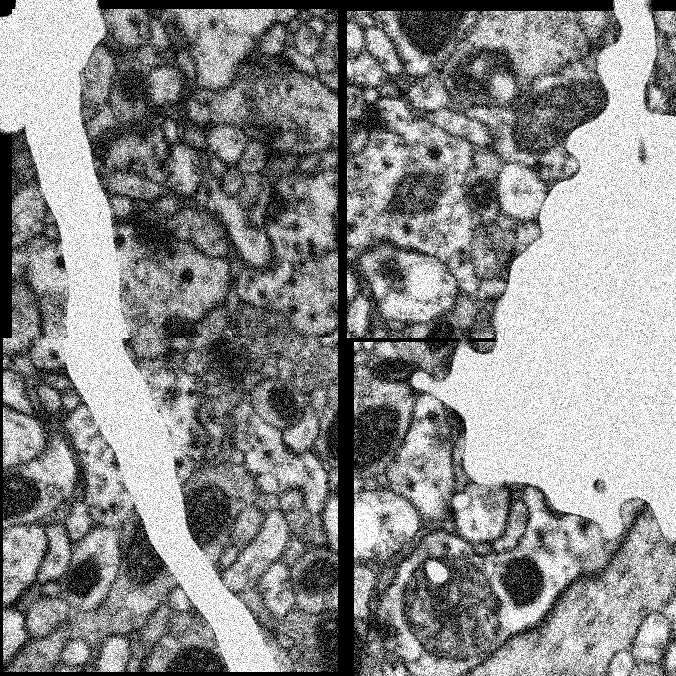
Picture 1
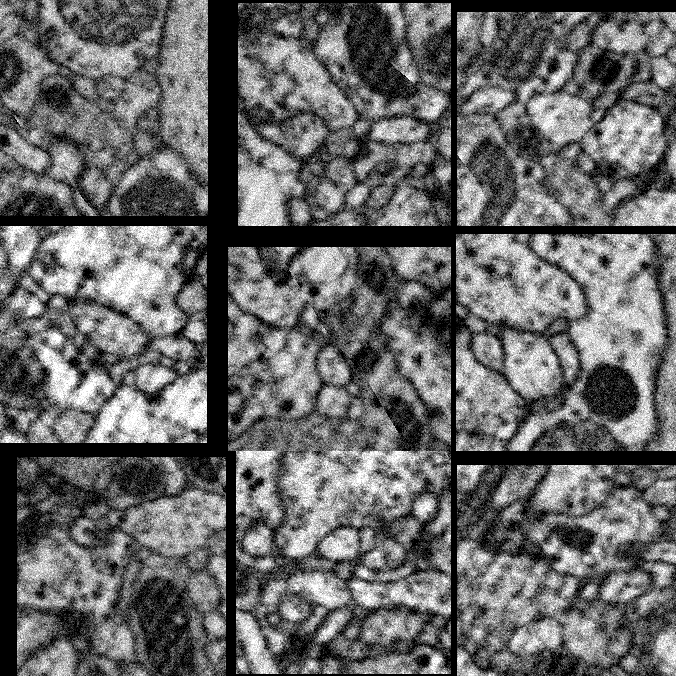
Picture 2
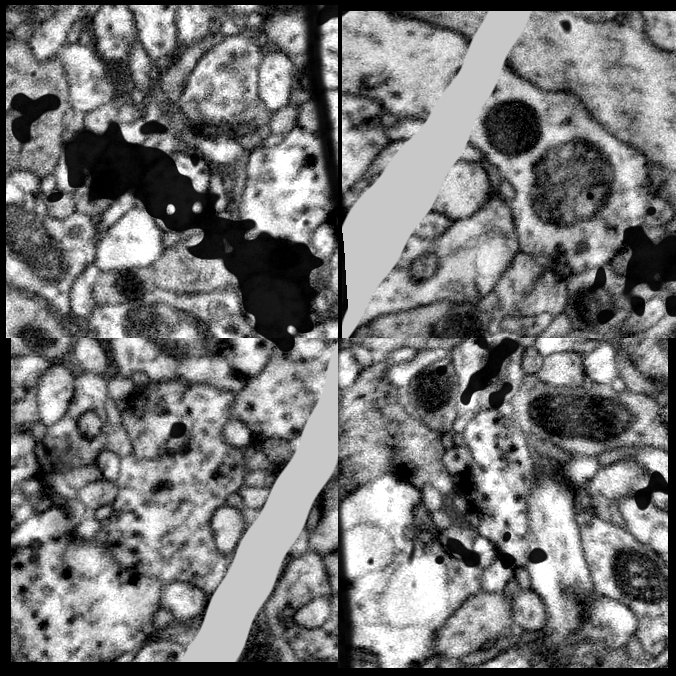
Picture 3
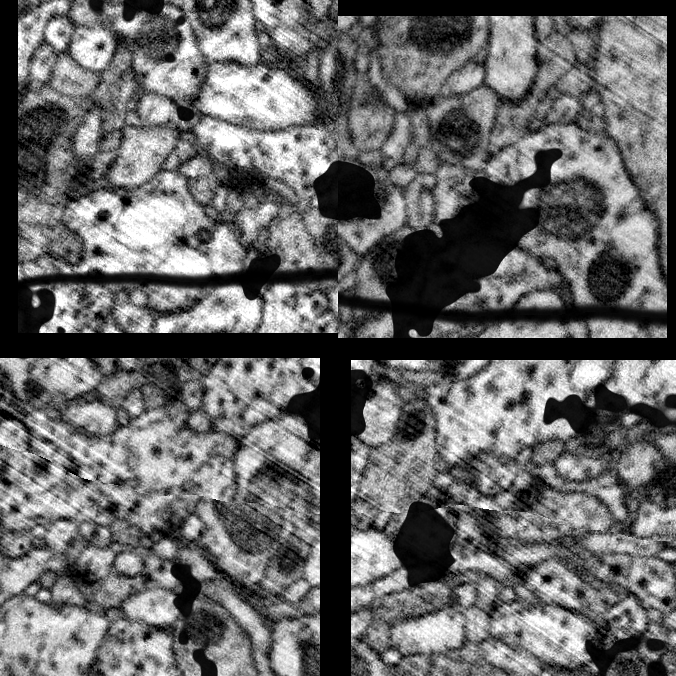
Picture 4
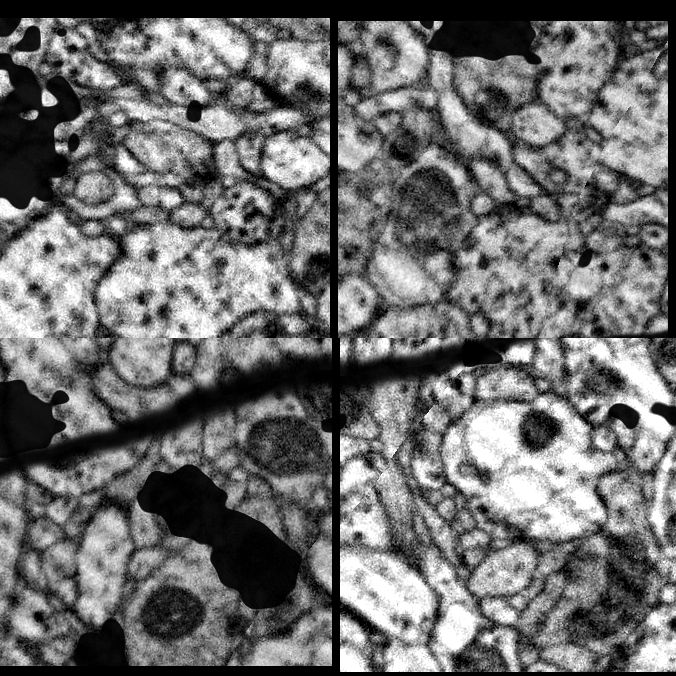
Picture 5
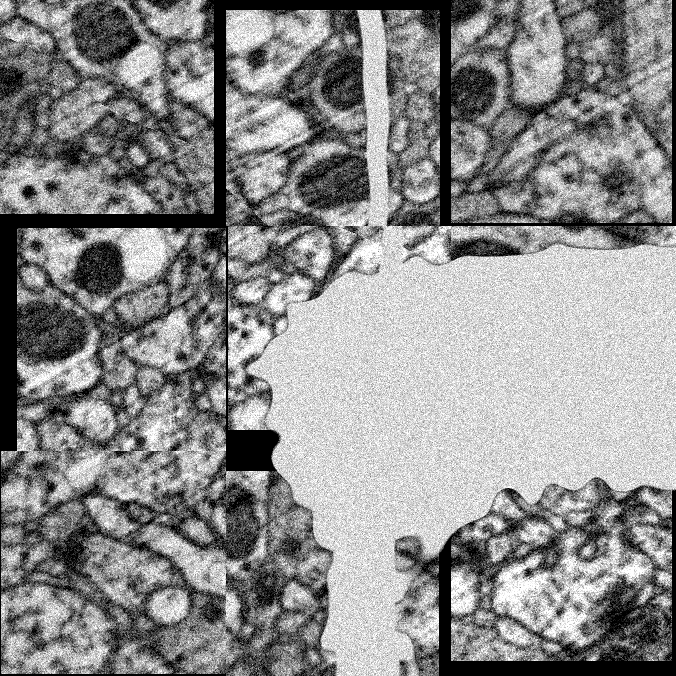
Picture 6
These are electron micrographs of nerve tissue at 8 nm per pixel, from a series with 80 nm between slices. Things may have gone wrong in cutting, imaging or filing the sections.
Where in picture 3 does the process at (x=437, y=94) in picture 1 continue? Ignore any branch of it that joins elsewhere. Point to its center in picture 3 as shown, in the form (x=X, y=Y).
(x=89, y=354)

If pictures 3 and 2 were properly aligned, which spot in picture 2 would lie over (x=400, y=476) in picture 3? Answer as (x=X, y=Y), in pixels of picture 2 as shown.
(x=43, y=477)

